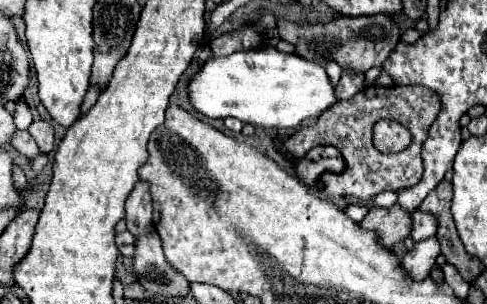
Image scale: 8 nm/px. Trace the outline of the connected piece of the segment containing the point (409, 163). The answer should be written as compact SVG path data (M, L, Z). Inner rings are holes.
M371 85L361 89L353 99L337 101L333 107L325 109L315 125L301 127L285 141L285 149L289 153L307 153L315 145L333 145L341 151L345 169L339 175L327 173L321 177L323 193L327 197L359 197L371 201L381 191L401 191L413 187L421 181L423 175L423 161L421 161L421 145L427 139L431 123L437 119L441 111L439 95L423 85ZM379 119L395 119L405 125L413 133L413 143L401 151L399 155L381 155L373 143L373 125Z

